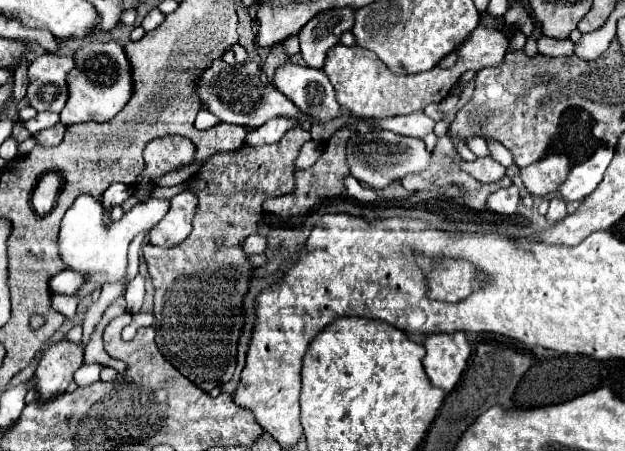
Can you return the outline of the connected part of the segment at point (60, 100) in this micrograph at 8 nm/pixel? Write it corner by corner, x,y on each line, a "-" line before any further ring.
45,53
29,65
27,97
37,111
59,113
67,103
67,77
75,69
71,57

